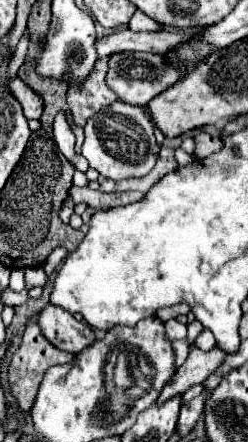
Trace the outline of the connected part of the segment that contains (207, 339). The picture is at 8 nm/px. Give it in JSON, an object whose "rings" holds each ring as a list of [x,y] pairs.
{"rings":[[[203,329],[201,333],[199,333],[199,337],[193,341],[193,347],[199,347],[201,351],[207,351],[207,349],[211,349],[215,345],[215,337],[207,331],[207,329]]]}

